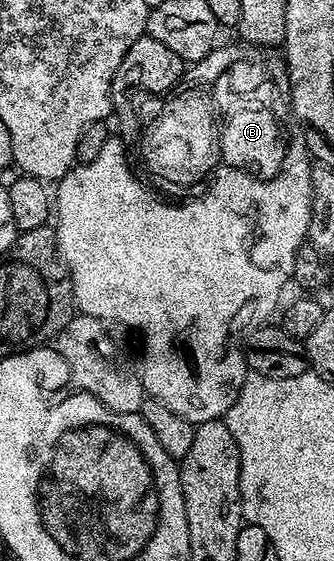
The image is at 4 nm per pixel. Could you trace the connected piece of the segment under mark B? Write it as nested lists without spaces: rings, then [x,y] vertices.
[[[234,62],[212,84],[211,95],[222,117],[220,160],[232,170],[244,171],[259,180],[271,180],[279,175],[287,157],[287,147],[279,139],[279,125],[274,113],[265,104],[247,97],[254,92],[249,83],[253,79],[255,69]]]

